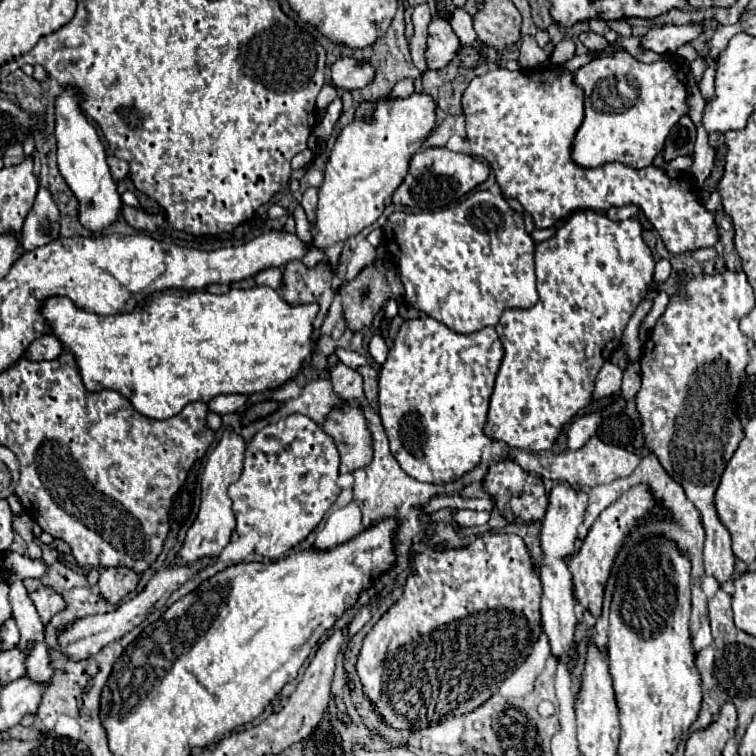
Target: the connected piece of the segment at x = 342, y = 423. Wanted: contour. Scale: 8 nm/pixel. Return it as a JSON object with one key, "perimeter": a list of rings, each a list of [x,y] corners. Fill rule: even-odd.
{"perimeter":[[[343,402],[341,408],[331,410],[327,416],[323,430],[335,440],[339,450],[339,472],[355,472],[369,464],[371,452],[371,434],[367,428],[367,420],[361,412],[361,406]]]}

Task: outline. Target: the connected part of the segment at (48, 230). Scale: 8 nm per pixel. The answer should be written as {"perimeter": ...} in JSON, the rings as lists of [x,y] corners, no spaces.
{"perimeter":[[[39,188],[35,204],[21,228],[23,250],[35,250],[59,236],[59,210],[47,188]]]}

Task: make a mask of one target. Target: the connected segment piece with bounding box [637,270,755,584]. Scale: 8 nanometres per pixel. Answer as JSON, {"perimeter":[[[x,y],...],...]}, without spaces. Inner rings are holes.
{"perimeter":[[[725,270],[715,276],[695,276],[671,298],[641,354],[637,410],[643,418],[645,446],[657,454],[661,466],[677,482],[685,484],[689,500],[701,512],[707,534],[703,550],[705,574],[713,576],[719,584],[731,580],[735,556],[731,536],[717,518],[713,494],[743,438],[743,426],[731,400],[749,364],[749,338],[739,330],[739,320],[753,308],[753,288],[745,272]]]}

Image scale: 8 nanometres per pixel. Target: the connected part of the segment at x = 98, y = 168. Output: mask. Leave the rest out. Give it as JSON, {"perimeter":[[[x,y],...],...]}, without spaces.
{"perimeter":[[[63,88],[63,94],[57,98],[57,124],[55,124],[55,136],[57,136],[57,162],[59,172],[65,178],[67,186],[79,200],[79,224],[97,234],[103,228],[111,226],[123,208],[121,194],[117,192],[117,182],[113,180],[109,166],[105,162],[105,148],[95,132],[95,128],[85,120],[81,114],[79,98],[75,96],[75,90]]]}

